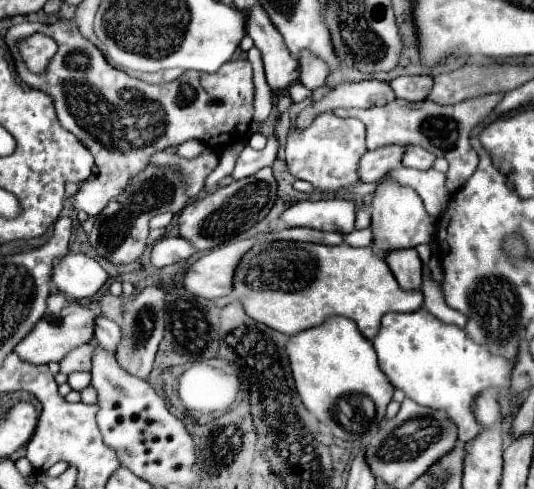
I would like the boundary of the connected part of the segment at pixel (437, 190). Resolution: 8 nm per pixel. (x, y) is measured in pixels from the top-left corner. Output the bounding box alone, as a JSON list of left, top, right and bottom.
[388,167,450,217]

